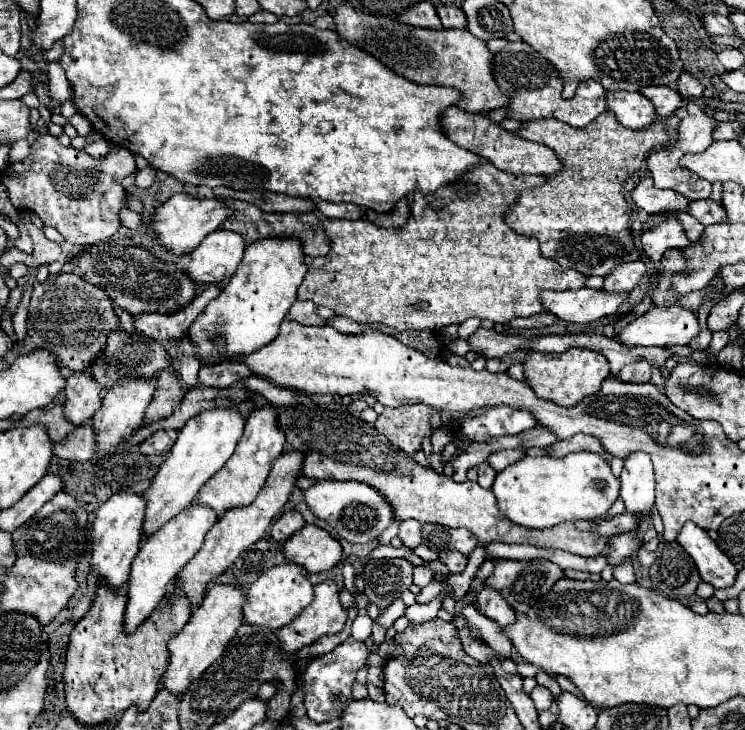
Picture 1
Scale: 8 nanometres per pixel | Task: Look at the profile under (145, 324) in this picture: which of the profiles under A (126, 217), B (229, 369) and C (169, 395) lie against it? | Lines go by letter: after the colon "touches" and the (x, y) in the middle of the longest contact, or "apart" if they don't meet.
A: apart
B: apart
C: apart

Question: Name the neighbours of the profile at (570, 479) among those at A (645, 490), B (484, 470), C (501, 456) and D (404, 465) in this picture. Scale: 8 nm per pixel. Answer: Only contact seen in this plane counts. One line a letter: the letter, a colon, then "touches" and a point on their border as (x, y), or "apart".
A: touches (619, 486)
B: touches (493, 480)
C: touches (511, 463)
D: touches (535, 528)

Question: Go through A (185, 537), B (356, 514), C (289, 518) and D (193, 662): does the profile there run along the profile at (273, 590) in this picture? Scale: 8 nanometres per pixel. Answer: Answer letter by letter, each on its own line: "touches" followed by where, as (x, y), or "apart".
A: apart
B: apart
C: apart
D: touches (242, 605)

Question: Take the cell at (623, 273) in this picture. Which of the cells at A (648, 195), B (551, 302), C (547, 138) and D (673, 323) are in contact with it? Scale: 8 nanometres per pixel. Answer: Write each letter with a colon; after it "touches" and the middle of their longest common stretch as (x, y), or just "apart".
A: apart
B: touches (614, 292)
C: touches (620, 263)
D: apart

